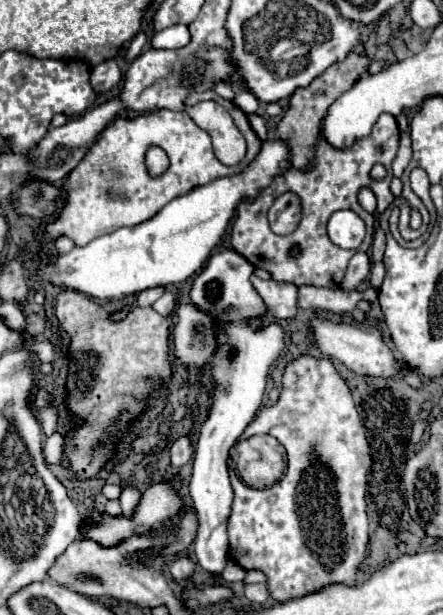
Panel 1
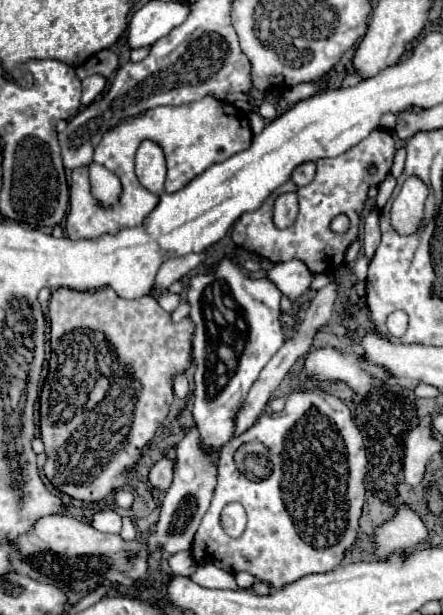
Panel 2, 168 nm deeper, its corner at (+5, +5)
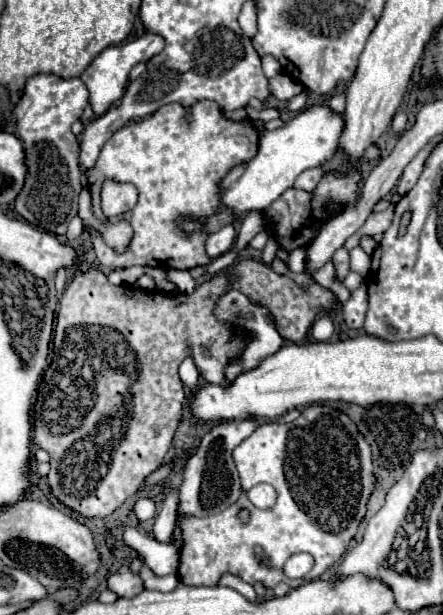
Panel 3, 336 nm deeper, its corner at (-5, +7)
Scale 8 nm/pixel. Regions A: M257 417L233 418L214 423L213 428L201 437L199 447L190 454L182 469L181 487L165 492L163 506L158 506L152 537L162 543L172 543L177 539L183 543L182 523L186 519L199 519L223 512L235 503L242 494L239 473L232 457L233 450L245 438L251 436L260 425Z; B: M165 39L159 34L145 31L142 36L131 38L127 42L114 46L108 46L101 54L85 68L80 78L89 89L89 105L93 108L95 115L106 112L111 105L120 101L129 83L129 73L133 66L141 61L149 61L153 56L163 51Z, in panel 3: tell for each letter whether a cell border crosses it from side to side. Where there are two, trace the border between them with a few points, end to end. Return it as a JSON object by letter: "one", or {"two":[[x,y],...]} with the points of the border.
{"A":{"two":[[178,489],[178,503],[172,534],[176,538]]},"B":"one"}

